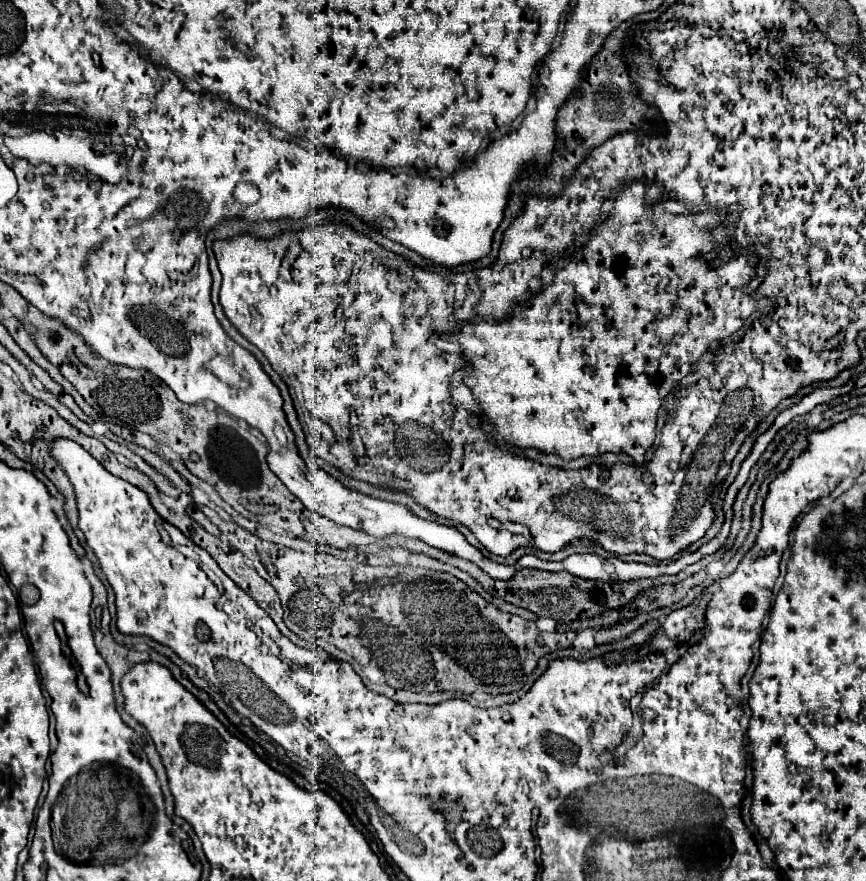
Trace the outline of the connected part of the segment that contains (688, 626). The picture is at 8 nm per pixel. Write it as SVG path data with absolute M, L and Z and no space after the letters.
M689 605L670 613L662 624L662 627L668 637L677 644L683 644L689 641L689 630L700 629L700 625L695 622L692 611L697 605Z

